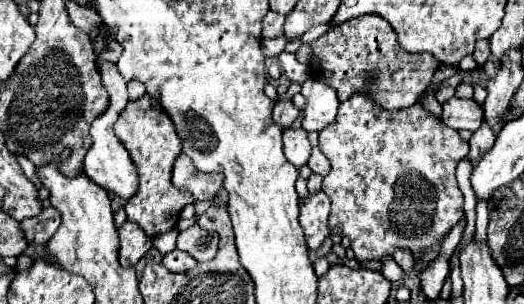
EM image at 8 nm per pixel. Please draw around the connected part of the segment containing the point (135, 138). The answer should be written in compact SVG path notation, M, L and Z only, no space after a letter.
M145 93L141 99L129 101L125 105L119 119L115 121L115 133L125 145L125 149L129 151L133 163L137 165L139 179L141 179L139 191L125 205L127 221L141 225L141 229L149 237L171 231L179 221L181 209L193 203L193 195L189 191L175 189L171 183L171 169L173 169L175 159L181 153L181 139L177 131L173 129L169 115L159 105L153 105L153 97Z

